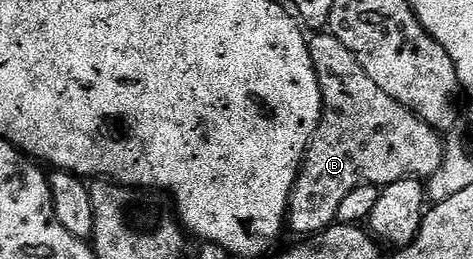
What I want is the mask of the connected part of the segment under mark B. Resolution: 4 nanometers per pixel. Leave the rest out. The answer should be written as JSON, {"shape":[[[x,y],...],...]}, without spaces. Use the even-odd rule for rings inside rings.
{"shape":[[[319,31],[308,40],[309,59],[313,59],[313,71],[321,87],[323,114],[319,120],[317,131],[303,155],[303,163],[299,166],[299,178],[291,188],[289,202],[289,229],[299,235],[322,233],[336,224],[339,208],[349,191],[357,191],[357,187],[366,185],[392,185],[406,177],[430,179],[443,168],[445,152],[444,138],[429,123],[425,123],[413,111],[409,111],[397,99],[385,95],[369,75],[365,75],[365,67],[357,63],[353,51],[341,43],[329,31]]]}

